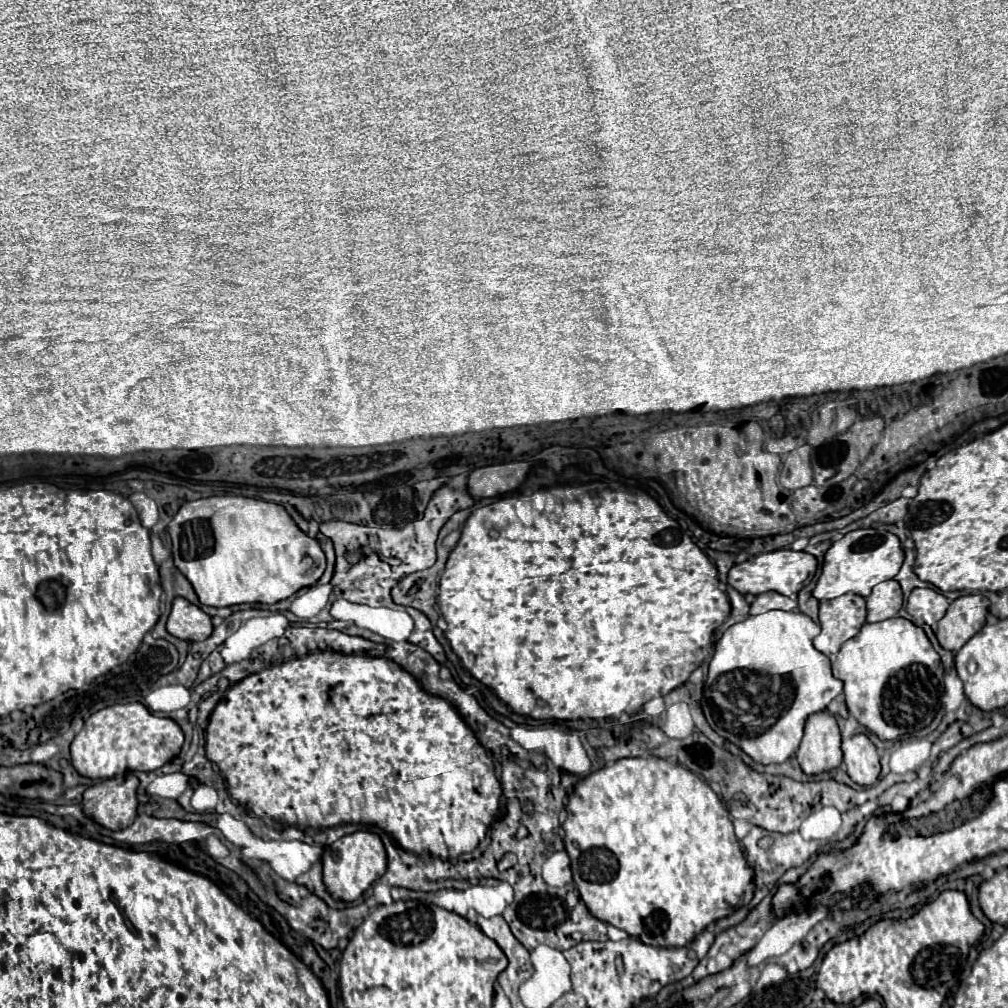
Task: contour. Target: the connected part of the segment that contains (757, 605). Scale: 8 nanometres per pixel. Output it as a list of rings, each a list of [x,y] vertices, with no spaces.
[[[774,591],[762,593],[756,597],[756,601],[750,605],[750,615],[760,615],[772,609],[782,609],[782,611],[794,611],[798,607],[798,601]]]

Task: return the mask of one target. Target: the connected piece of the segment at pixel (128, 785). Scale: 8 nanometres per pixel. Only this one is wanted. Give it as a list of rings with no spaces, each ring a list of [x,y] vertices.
[[[134,773],[100,781],[84,791],[82,811],[106,829],[124,829],[136,819],[136,789],[138,779]]]

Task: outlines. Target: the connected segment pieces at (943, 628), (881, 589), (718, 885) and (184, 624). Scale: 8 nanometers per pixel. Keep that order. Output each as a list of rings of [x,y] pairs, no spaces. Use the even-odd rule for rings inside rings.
[[[962,595],[950,603],[946,615],[938,623],[936,639],[948,651],[962,649],[986,623],[990,601],[980,595]]]
[[[882,581],[872,589],[868,603],[868,623],[878,623],[890,617],[896,617],[902,607],[902,589],[898,581]]]
[[[628,757],[620,759],[600,771],[590,773],[588,777],[580,779],[574,787],[574,795],[566,803],[566,821],[562,823],[564,829],[564,845],[566,853],[572,861],[572,873],[576,889],[580,891],[582,901],[590,909],[594,917],[598,917],[604,923],[610,923],[622,931],[626,931],[630,937],[640,939],[644,945],[652,947],[684,947],[688,945],[698,933],[702,933],[710,923],[730,915],[734,909],[748,905],[754,895],[754,873],[746,865],[744,853],[740,851],[740,843],[732,829],[730,813],[726,811],[720,797],[710,789],[706,781],[702,781],[698,775],[688,771],[686,767],[678,763],[670,763],[666,759],[658,757]]]
[[[182,597],[174,599],[166,627],[168,627],[170,635],[190,641],[190,643],[206,641],[212,633],[210,617],[200,607],[188,603]]]

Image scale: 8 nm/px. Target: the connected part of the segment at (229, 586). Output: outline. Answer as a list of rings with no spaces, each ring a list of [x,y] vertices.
[[[222,495],[188,501],[170,521],[168,533],[172,539],[174,565],[190,579],[200,603],[210,607],[232,607],[242,603],[272,605],[292,597],[304,587],[312,587],[326,569],[326,557],[318,541],[300,531],[282,505],[262,499]]]

